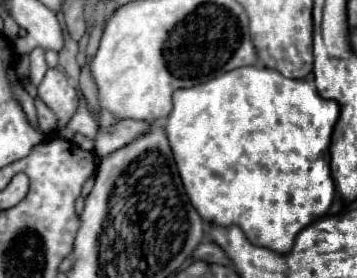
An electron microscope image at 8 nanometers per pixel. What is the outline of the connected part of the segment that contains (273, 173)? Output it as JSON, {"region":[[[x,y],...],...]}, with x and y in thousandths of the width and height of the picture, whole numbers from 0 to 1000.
{"region":[[[717,234],[650,248],[627,270],[588,284],[577,299],[560,299],[549,313],[504,320],[504,327],[493,327],[493,342],[482,342],[482,356],[487,356],[487,392],[465,435],[465,486],[476,507],[482,550],[487,550],[487,579],[493,579],[510,665],[532,709],[532,730],[549,745],[549,759],[560,766],[560,781],[571,795],[611,802],[611,809],[667,809],[700,874],[717,874],[723,888],[751,888],[779,910],[807,910],[824,881],[829,845],[852,817],[880,802],[891,781],[919,766],[919,752],[936,723],[936,701],[941,701],[936,644],[924,622],[924,493],[930,493],[930,464],[952,414],[952,385],[941,363],[902,356],[891,342],[891,327],[852,284],[807,284],[807,277],[784,270],[773,248],[717,241]]]}

